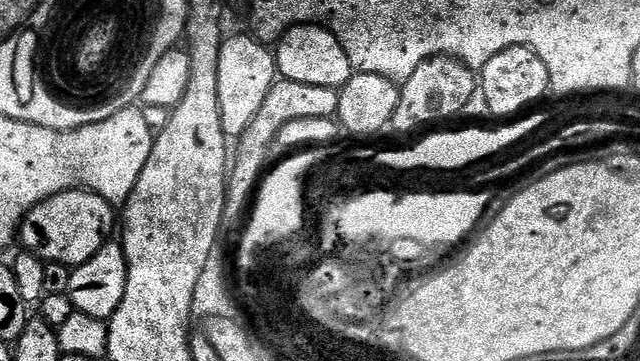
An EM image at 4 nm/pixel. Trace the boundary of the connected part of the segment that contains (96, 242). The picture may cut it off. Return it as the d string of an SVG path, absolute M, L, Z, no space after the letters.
M74 189L64 191L25 214L21 223L19 243L31 255L38 255L46 264L62 263L66 269L74 269L94 257L97 250L110 238L109 230L114 230L114 204L107 202L93 191Z

